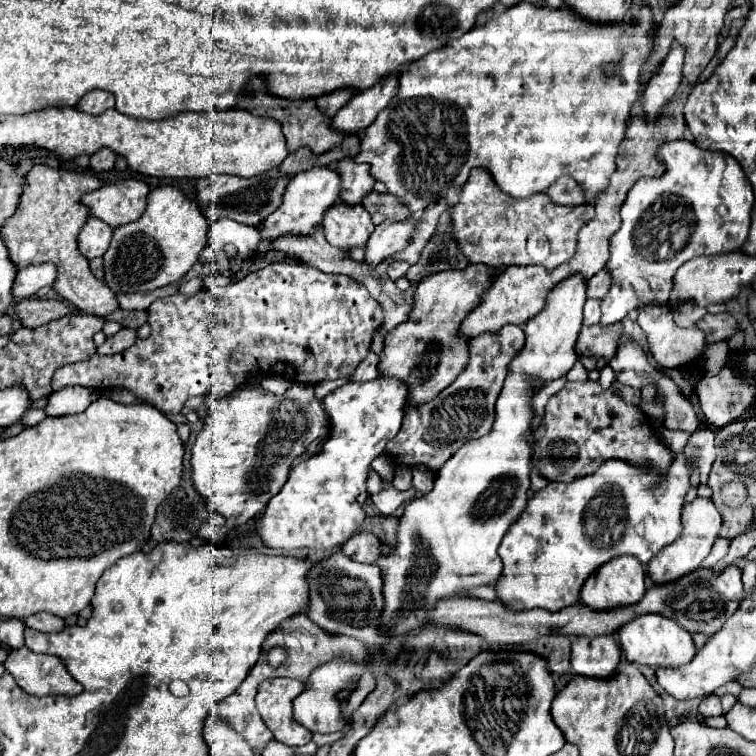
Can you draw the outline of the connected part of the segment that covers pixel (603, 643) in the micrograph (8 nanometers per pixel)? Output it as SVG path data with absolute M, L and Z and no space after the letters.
M613 635L571 637L571 667L583 677L611 677L621 661L621 649Z

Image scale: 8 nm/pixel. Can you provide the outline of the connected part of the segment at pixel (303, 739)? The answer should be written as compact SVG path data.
M277 677L263 681L255 697L259 715L265 721L267 729L273 733L277 741L289 747L307 745L311 741L311 733L293 719L291 711L291 701L301 693L301 689L301 681Z

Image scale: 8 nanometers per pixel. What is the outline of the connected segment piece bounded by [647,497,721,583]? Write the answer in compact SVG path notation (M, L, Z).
M695 497L691 503L687 503L683 507L681 537L677 537L677 541L673 541L665 549L661 549L661 553L657 553L657 557L653 557L653 561L649 561L647 571L653 579L653 583L669 583L669 581L675 581L677 577L697 569L701 565L701 561L709 555L715 539L719 537L719 529L721 529L721 513L717 511L717 507L713 505L711 499Z

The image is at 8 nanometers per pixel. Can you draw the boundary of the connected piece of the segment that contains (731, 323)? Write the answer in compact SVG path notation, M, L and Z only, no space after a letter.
M729 313L707 315L699 323L699 329L705 333L707 343L715 343L715 341L721 341L721 339L729 339L737 331L737 321Z

